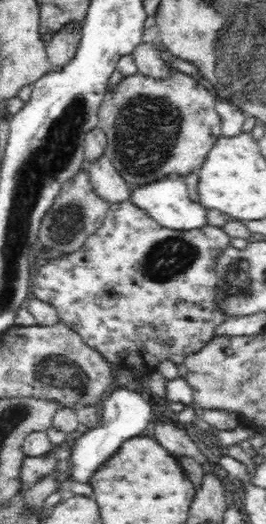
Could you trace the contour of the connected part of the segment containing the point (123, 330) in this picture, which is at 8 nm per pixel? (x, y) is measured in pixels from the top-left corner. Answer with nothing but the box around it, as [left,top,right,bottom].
[31,200,231,382]

